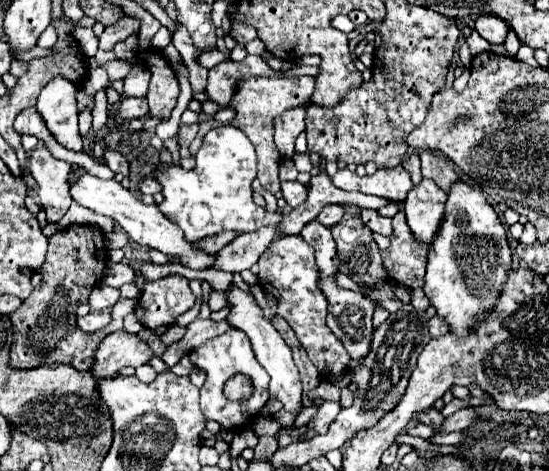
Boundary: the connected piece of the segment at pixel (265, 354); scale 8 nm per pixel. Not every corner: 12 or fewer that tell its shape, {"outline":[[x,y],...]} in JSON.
{"outline":[[226,290],[226,320],[270,374],[270,394],[300,410],[292,350],[250,292]]}

